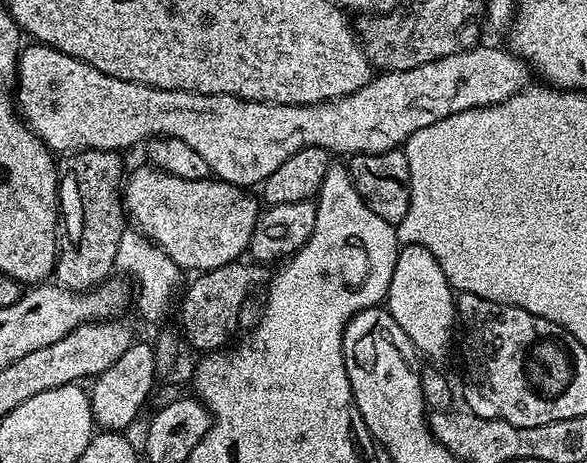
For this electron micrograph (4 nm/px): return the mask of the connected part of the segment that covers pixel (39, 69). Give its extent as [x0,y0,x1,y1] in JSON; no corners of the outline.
[16,45,531,189]

